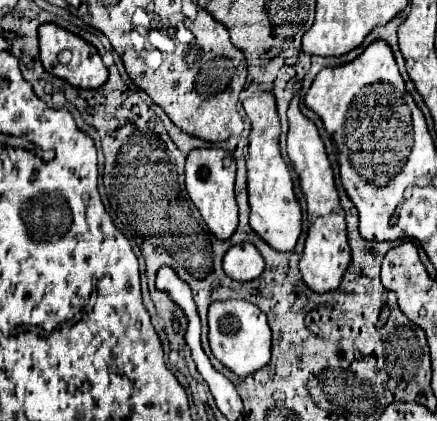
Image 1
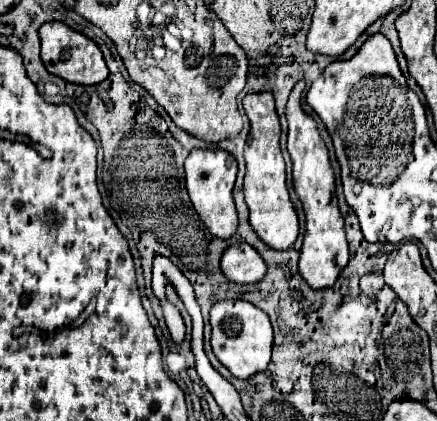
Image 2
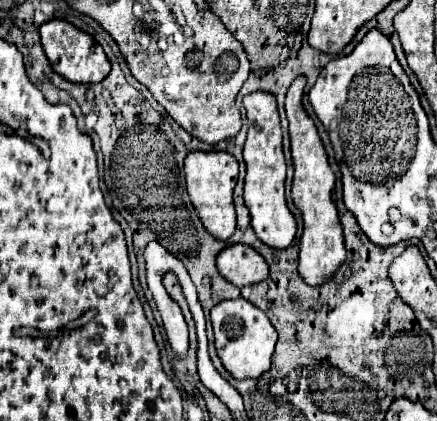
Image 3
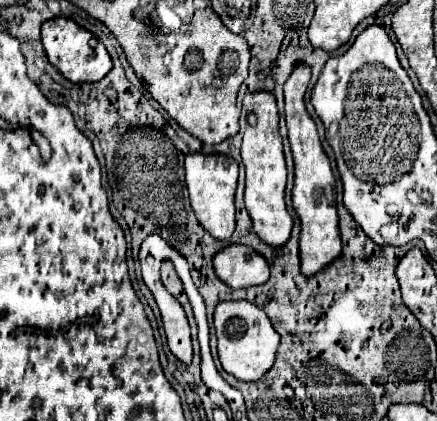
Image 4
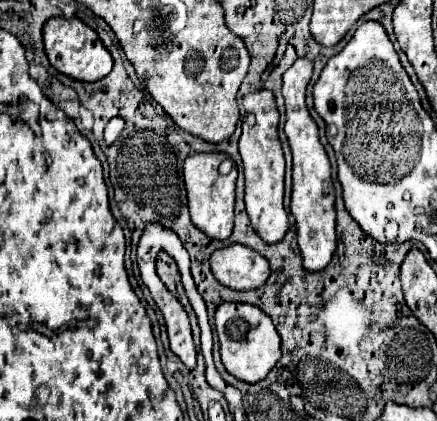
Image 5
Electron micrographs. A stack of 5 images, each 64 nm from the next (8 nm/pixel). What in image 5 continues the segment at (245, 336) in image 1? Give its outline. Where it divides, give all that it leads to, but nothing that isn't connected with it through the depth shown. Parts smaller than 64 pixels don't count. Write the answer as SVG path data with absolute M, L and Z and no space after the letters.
M224 302L216 310L216 334L220 340L220 354L224 368L242 382L256 384L268 376L268 372L282 358L280 336L266 312L252 304Z

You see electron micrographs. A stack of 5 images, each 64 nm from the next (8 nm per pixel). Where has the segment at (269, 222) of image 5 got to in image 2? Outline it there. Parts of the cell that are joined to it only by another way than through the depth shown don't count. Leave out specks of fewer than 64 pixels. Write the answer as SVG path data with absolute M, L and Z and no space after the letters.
M270 92L246 94L244 110L252 124L248 144L244 148L246 176L244 176L244 198L250 210L250 226L262 242L274 250L292 248L298 236L298 216L290 202L286 188L286 164L280 152L280 120L274 108L274 96Z

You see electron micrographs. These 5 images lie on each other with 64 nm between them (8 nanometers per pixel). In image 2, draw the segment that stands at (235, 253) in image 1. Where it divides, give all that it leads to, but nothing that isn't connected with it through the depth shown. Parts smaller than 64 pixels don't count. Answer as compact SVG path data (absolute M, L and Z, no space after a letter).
M250 244L228 246L222 254L220 268L230 282L252 284L266 276L266 262Z

